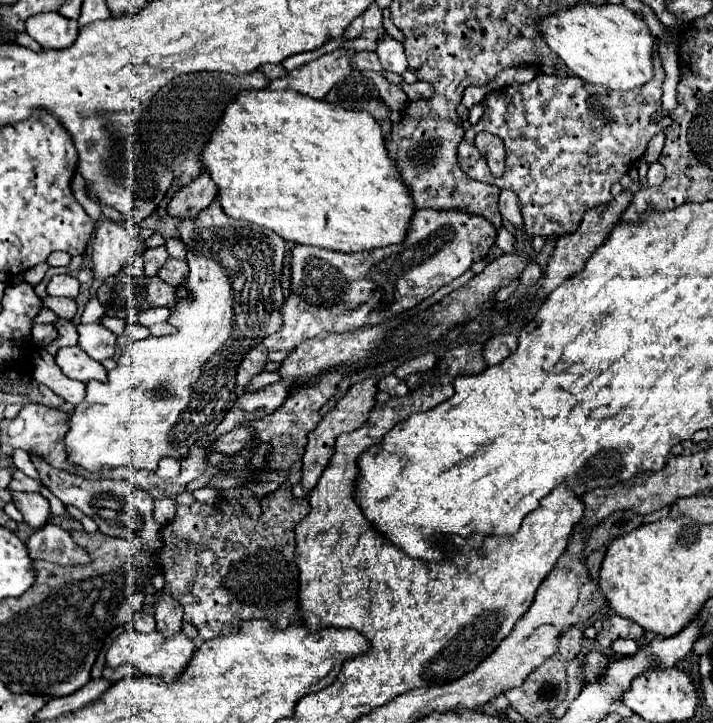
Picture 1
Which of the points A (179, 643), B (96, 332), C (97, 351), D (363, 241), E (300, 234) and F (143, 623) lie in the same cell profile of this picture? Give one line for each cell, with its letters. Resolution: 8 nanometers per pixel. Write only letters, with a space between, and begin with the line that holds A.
A
B C
D E
F

